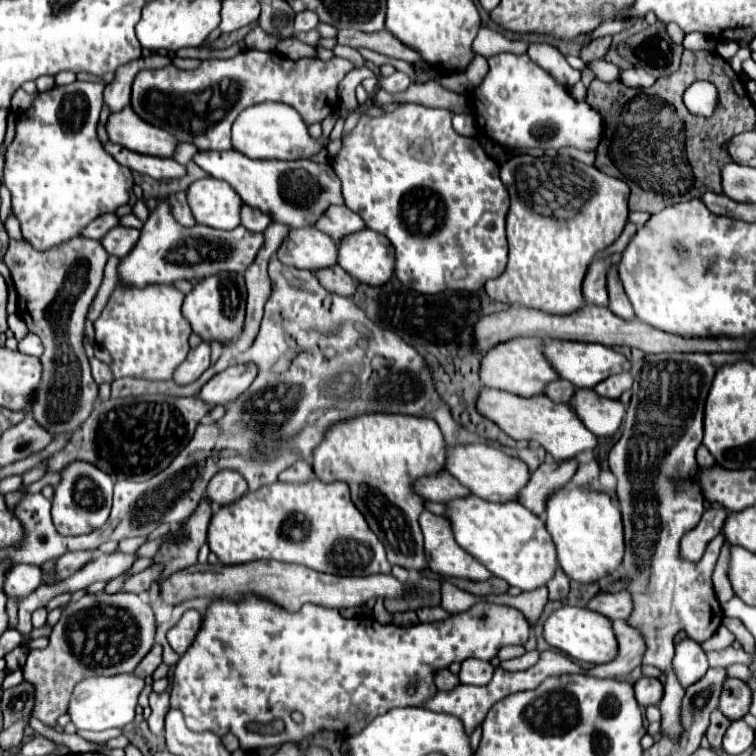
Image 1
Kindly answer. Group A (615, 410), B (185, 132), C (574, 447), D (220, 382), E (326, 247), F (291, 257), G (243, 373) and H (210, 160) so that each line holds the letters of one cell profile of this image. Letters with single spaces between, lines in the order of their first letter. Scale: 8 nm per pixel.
A
B
C
D G
E F
H

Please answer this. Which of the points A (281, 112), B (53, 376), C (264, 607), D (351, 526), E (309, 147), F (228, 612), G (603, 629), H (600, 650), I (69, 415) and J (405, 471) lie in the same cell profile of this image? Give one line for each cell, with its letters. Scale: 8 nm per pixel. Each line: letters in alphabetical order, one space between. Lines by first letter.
A E
B I
C F
D
G H
J

